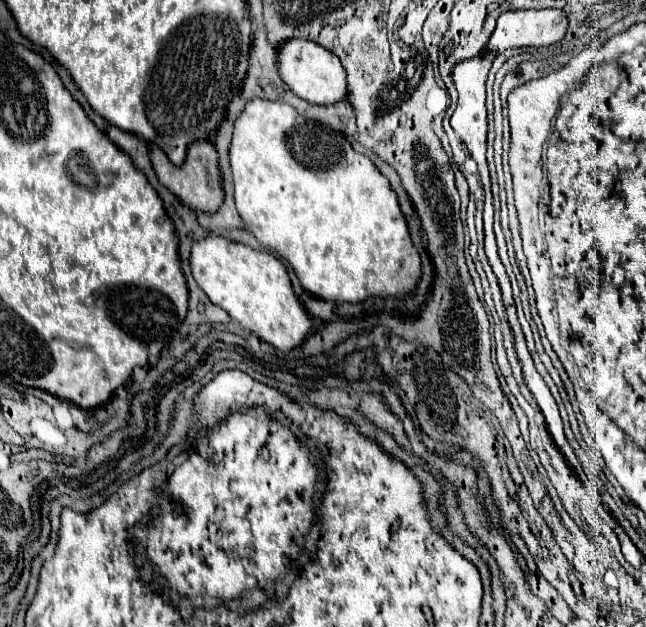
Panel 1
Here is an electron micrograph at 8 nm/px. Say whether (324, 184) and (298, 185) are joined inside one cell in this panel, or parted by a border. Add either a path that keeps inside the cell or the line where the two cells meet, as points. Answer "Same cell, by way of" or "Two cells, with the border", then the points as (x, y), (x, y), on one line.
Same cell, by way of (311, 185)

